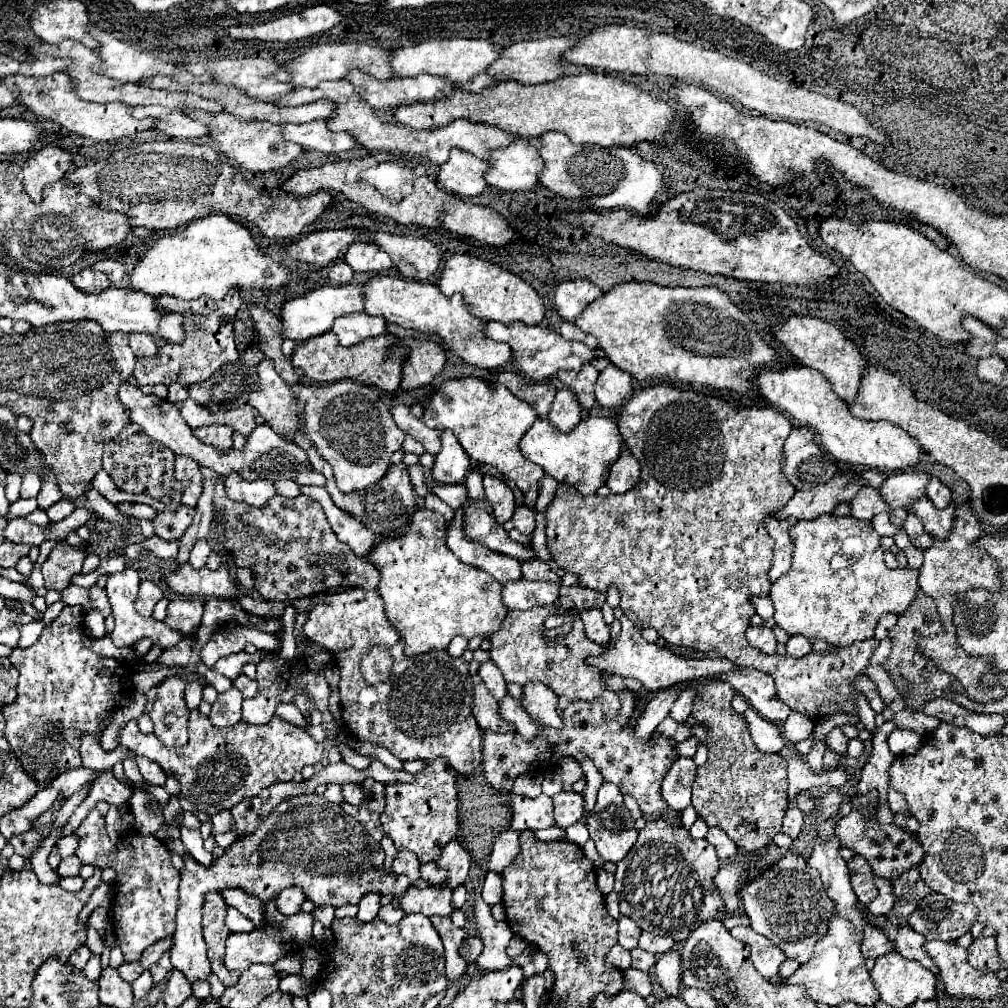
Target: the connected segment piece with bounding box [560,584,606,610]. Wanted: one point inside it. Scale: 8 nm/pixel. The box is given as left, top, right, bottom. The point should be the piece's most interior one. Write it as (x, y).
(583, 597)

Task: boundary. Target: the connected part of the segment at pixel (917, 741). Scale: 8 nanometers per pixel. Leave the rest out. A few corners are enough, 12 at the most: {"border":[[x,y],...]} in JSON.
{"border":[[898,730],[888,738],[896,756],[918,752],[924,740],[912,730]]}

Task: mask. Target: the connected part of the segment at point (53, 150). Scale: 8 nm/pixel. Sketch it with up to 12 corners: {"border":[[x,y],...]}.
{"border":[[58,144],[36,150],[22,166],[24,188],[42,202],[42,188],[74,168]]}

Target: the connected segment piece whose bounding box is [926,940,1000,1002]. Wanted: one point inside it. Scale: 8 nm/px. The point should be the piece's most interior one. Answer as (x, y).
(961, 981)

